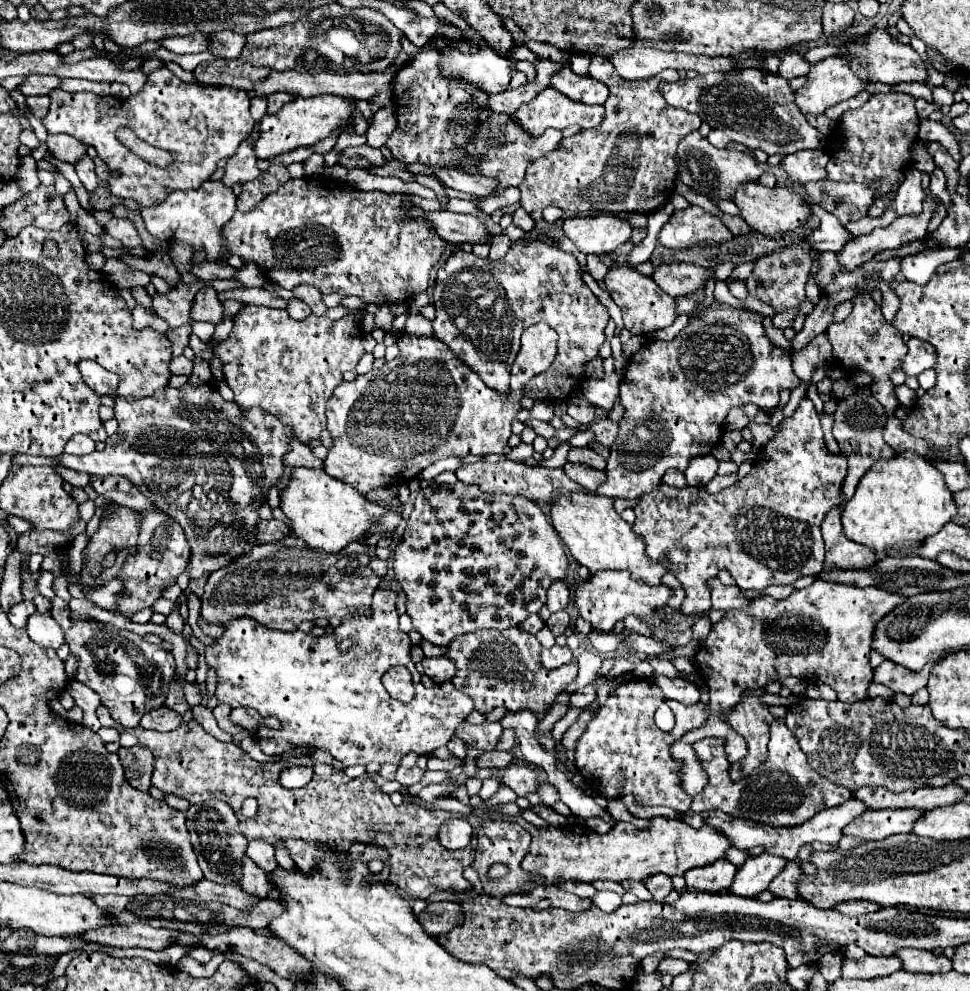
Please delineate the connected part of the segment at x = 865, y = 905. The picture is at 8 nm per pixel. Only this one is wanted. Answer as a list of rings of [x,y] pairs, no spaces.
[[[849,901],[849,903],[841,903],[835,907],[837,911],[845,913],[845,915],[865,915],[865,913],[873,913],[879,911],[881,905],[873,903],[873,901]]]

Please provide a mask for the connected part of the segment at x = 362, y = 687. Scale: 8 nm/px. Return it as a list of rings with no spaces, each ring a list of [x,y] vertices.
[[[377,589],[371,603],[371,615],[351,615],[341,619],[341,625],[323,637],[313,637],[303,631],[275,631],[267,629],[253,619],[237,619],[237,623],[229,623],[221,639],[215,645],[205,647],[205,657],[211,667],[217,669],[219,685],[217,699],[219,703],[229,703],[231,707],[253,707],[263,717],[275,715],[281,721],[281,729],[259,727],[257,739],[263,753],[285,753],[295,747],[311,745],[323,751],[329,751],[334,759],[347,767],[351,765],[367,765],[367,763],[391,763],[399,765],[399,761],[407,753],[427,755],[437,747],[445,747],[453,737],[455,729],[467,715],[473,711],[473,701],[469,695],[461,691],[445,693],[439,685],[425,687],[417,673],[417,691],[411,703],[401,703],[389,697],[385,691],[381,677],[389,667],[401,663],[413,669],[411,663],[411,639],[407,633],[399,629],[399,613],[395,607],[397,593],[391,589]]]

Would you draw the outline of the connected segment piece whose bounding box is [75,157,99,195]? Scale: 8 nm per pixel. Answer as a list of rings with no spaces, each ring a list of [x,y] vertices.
[[[83,157],[83,159],[77,163],[75,171],[77,171],[81,183],[85,185],[87,193],[91,195],[91,193],[97,189],[97,185],[99,185],[99,179],[97,179],[97,175],[95,175],[95,165],[93,165],[93,161],[91,161],[89,157]]]

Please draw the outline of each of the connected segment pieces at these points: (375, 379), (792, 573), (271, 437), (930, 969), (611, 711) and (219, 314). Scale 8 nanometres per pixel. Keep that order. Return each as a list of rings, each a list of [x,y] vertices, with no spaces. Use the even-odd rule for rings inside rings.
[[[535,323],[523,331],[521,349],[511,369],[511,393],[499,395],[489,389],[477,373],[473,373],[445,343],[435,337],[407,337],[401,335],[397,341],[401,353],[397,359],[385,363],[381,369],[373,369],[365,375],[359,375],[355,381],[343,381],[333,391],[327,403],[327,429],[331,431],[335,445],[329,449],[325,459],[325,473],[349,483],[361,495],[377,487],[409,483],[425,467],[445,457],[467,457],[467,455],[487,455],[503,453],[507,439],[511,437],[511,421],[521,411],[521,397],[525,383],[547,371],[557,353],[557,333],[547,323]]]
[[[803,399],[795,411],[793,417],[785,419],[781,423],[783,431],[771,439],[759,453],[757,453],[757,459],[753,461],[753,469],[751,473],[741,479],[739,483],[735,483],[733,487],[727,487],[725,491],[717,493],[717,495],[709,495],[703,487],[685,487],[685,489],[677,489],[677,487],[669,487],[665,483],[661,483],[653,493],[649,495],[643,495],[641,499],[637,499],[637,507],[635,507],[635,523],[633,523],[633,531],[643,537],[645,541],[645,555],[651,559],[651,561],[659,561],[659,557],[667,557],[669,559],[669,569],[671,573],[679,579],[679,583],[685,587],[685,601],[683,605],[679,607],[679,611],[683,615],[701,615],[703,611],[709,611],[711,609],[711,597],[709,597],[709,589],[705,587],[707,579],[715,577],[719,569],[729,569],[731,575],[735,577],[739,589],[767,589],[769,585],[789,585],[793,581],[797,581],[799,577],[805,577],[805,575],[819,575],[821,569],[823,569],[823,559],[825,559],[825,543],[821,539],[821,523],[825,519],[825,515],[841,505],[841,499],[843,499],[843,493],[841,493],[841,487],[843,487],[843,481],[845,481],[845,475],[847,475],[847,459],[843,455],[831,455],[825,447],[825,441],[823,441],[823,429],[821,429],[821,423],[819,423],[819,413],[815,411],[815,405],[811,403],[811,399]]]
[[[81,361],[79,371],[87,385],[97,395],[111,395],[115,401],[115,417],[119,419],[119,429],[107,439],[103,451],[93,451],[89,455],[61,455],[61,465],[83,471],[97,477],[125,477],[141,493],[145,493],[153,505],[177,521],[191,547],[189,555],[189,577],[199,579],[207,571],[217,571],[227,567],[237,557],[243,555],[245,545],[253,541],[257,525],[261,521],[259,507],[267,501],[265,495],[283,477],[283,457],[291,451],[291,443],[297,441],[297,433],[291,425],[281,423],[275,415],[263,409],[241,409],[235,401],[225,401],[219,395],[213,397],[211,409],[205,409],[205,389],[215,389],[205,383],[201,387],[189,387],[185,383],[179,389],[165,387],[157,391],[155,397],[141,401],[125,401],[117,392],[119,377],[105,370],[99,363]]]
[[[901,949],[897,957],[903,961],[905,971],[913,973],[947,973],[951,971],[951,959],[945,955],[933,955],[931,951],[917,951],[917,949]]]
[[[629,681],[619,685],[597,711],[597,717],[587,725],[585,733],[577,741],[575,767],[583,779],[599,795],[617,799],[633,793],[641,805],[665,805],[679,813],[689,809],[691,797],[677,787],[677,763],[669,759],[669,747],[695,727],[701,727],[709,717],[707,705],[697,703],[685,707],[679,701],[667,701],[675,715],[675,729],[663,733],[655,727],[653,713],[661,701],[661,689],[653,681]]]
[[[203,285],[193,301],[191,309],[191,319],[193,321],[209,321],[209,323],[221,323],[223,319],[223,305],[217,297],[217,291],[209,285]]]

